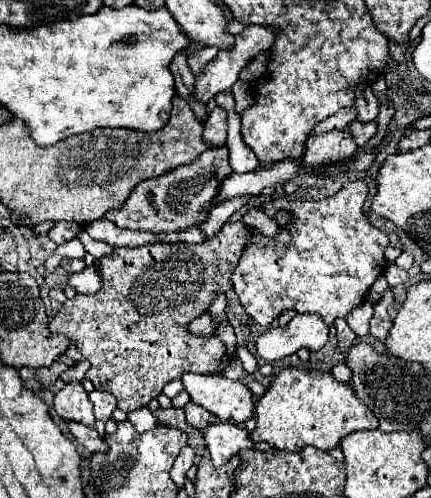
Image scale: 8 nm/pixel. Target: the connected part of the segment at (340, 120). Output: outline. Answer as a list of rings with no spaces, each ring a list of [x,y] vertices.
[[[352,106],[350,108],[346,108],[346,110],[340,110],[338,114],[334,114],[334,116],[330,116],[330,118],[326,118],[324,122],[320,122],[314,130],[312,130],[312,136],[316,136],[316,134],[322,134],[322,132],[328,132],[328,130],[342,130],[342,128],[346,128],[352,120],[356,120],[356,112],[358,110],[354,110]]]

